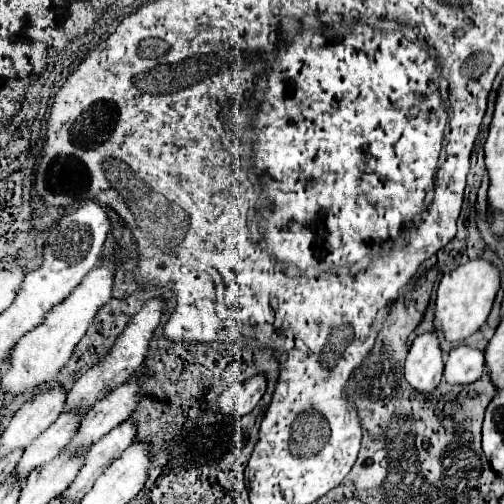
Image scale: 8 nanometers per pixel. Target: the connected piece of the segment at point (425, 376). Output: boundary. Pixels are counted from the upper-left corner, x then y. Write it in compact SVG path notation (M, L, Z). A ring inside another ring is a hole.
M434 333L418 335L406 355L404 377L422 395L430 395L440 379L442 379L444 363L438 345L438 337Z

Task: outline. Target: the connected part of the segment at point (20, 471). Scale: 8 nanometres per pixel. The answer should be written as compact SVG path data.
M84 411L78 413L80 415L62 413L44 433L38 435L38 441L34 441L34 445L30 445L30 449L24 451L22 459L16 465L14 469L16 479L26 479L34 469L58 457L58 453L66 447L66 441L74 437L74 429L78 429L78 421L82 419Z

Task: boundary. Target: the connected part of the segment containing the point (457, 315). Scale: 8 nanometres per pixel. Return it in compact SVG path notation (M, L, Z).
M482 259L468 261L456 267L454 271L446 273L436 291L436 313L434 313L434 321L440 323L444 339L450 343L462 343L466 337L474 335L480 329L480 325L488 319L498 287L500 287L498 271L488 261Z

